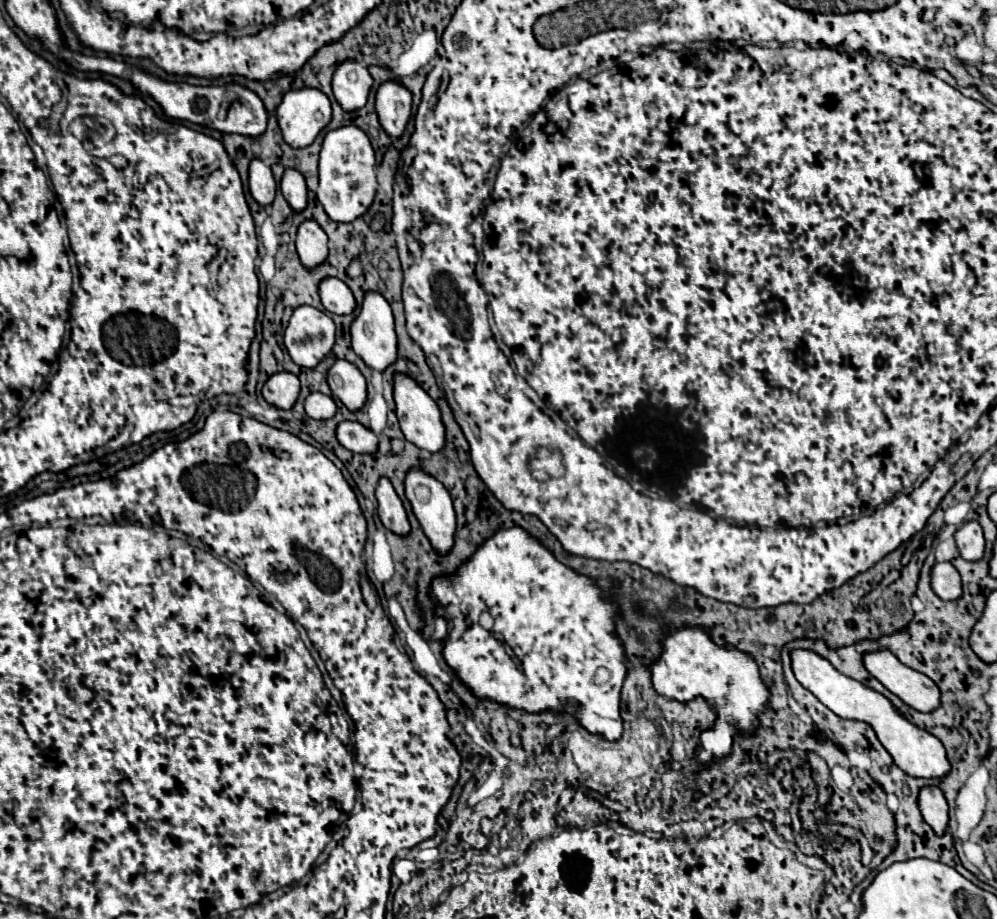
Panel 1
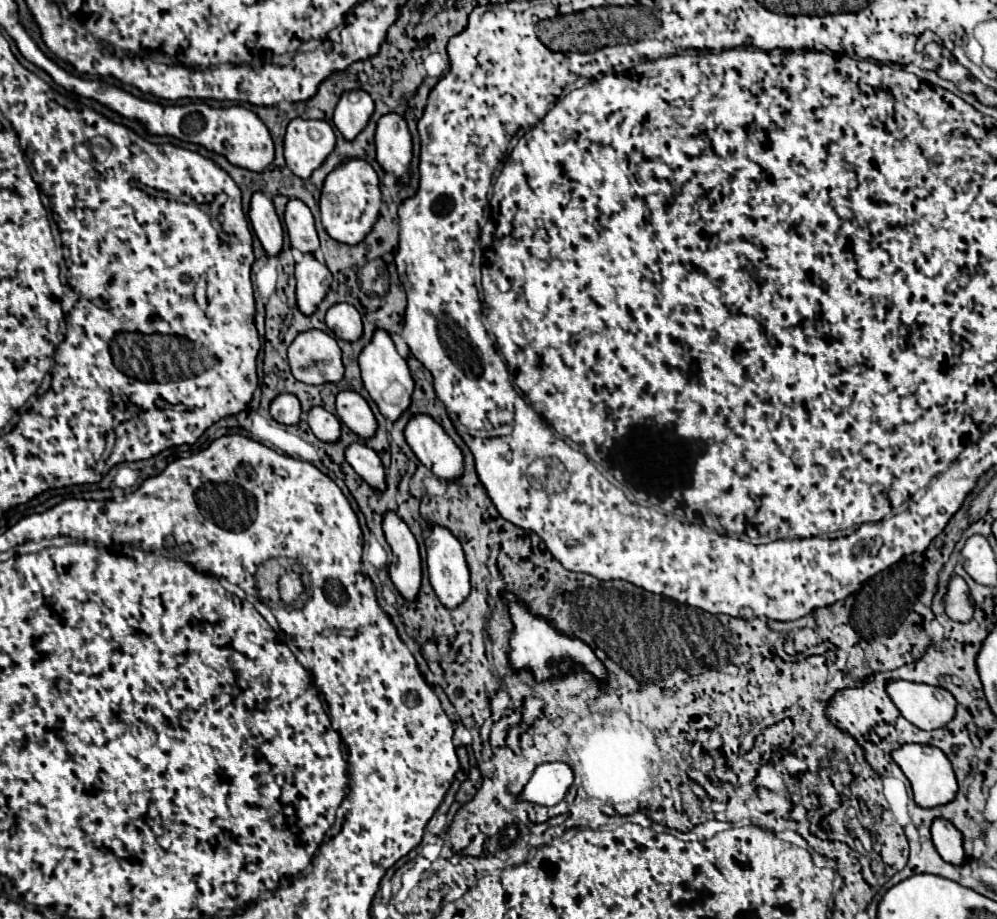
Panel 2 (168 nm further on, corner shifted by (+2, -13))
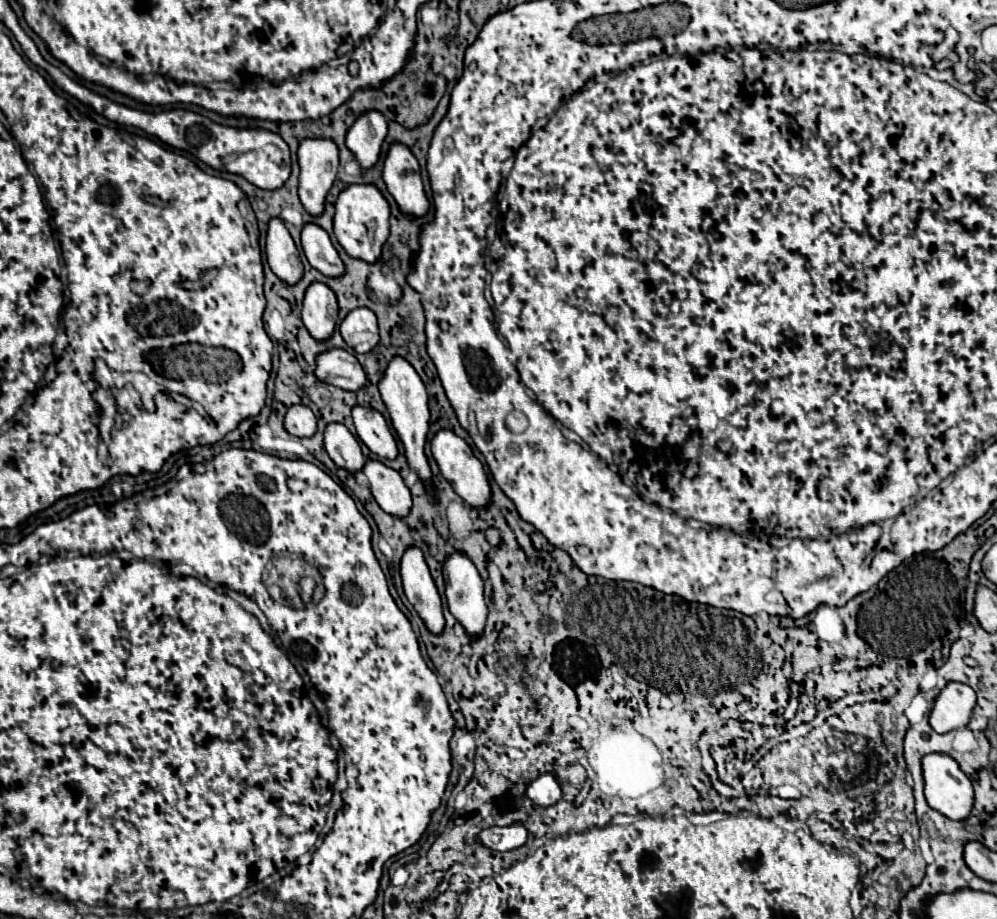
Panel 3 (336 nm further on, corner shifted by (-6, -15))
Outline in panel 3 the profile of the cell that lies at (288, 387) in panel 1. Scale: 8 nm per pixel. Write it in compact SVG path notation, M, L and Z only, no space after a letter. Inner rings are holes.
M294 405L286 413L284 427L286 427L286 431L290 435L304 439L304 437L312 437L316 433L318 421L316 421L316 415L312 413L310 407L306 407L306 405Z

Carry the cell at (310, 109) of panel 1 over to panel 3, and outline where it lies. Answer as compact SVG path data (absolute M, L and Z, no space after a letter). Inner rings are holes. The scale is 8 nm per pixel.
M304 139L298 149L300 163L300 203L312 215L320 217L326 195L338 171L338 147L330 139Z

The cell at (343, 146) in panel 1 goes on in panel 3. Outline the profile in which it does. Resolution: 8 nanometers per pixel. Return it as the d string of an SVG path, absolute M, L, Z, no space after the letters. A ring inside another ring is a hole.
M350 185L346 191L340 193L336 201L336 215L334 215L334 235L342 249L366 263L376 263L382 255L382 247L390 235L390 207L388 201L374 185Z

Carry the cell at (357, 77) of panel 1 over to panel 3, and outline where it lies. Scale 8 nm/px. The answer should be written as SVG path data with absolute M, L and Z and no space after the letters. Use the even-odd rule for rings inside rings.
M368 111L360 115L356 123L348 129L346 147L352 151L354 159L358 161L362 175L376 165L386 131L388 131L386 119L378 111Z

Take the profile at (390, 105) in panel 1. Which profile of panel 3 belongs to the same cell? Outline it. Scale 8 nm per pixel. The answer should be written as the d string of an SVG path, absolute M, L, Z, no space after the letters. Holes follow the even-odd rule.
M392 145L384 163L384 183L400 211L410 217L424 217L430 203L424 195L420 165L406 145Z

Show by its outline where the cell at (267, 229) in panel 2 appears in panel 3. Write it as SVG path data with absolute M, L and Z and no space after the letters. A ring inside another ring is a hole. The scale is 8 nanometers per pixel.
M280 219L270 221L270 229L266 237L266 259L274 275L288 285L296 285L304 275L300 253L286 225Z

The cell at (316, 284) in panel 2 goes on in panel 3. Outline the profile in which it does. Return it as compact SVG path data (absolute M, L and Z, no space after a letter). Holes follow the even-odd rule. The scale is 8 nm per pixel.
M312 283L304 297L302 321L308 333L316 341L326 341L334 335L334 325L338 317L338 303L334 291L324 283Z

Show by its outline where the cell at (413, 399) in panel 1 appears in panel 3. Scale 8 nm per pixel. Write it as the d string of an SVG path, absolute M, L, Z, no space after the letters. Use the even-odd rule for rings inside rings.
M438 431L430 445L432 445L432 455L434 455L436 463L444 475L444 479L452 485L452 489L470 507L486 507L486 503L490 503L490 483L488 483L488 477L484 473L482 463L474 457L470 445L452 431Z

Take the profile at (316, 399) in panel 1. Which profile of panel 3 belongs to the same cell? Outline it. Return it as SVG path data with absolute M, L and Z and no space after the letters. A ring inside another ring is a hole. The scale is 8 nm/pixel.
M330 423L324 431L324 447L336 467L346 469L348 473L356 475L362 471L366 457L354 435L340 423Z

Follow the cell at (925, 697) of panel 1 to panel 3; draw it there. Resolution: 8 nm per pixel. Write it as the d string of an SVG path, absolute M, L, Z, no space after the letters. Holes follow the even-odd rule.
M948 683L930 713L930 727L936 733L948 733L952 729L966 727L970 723L972 709L976 705L976 693L964 683Z

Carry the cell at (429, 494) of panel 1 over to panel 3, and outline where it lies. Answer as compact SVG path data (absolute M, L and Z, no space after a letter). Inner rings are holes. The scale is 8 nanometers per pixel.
M454 551L444 563L444 579L450 613L472 639L482 637L488 607L484 603L484 581L474 563L464 553Z

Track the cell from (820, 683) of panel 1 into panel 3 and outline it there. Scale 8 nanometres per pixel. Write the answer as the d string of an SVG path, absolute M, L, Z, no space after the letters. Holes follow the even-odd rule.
M932 753L922 759L924 769L924 793L932 809L940 811L948 819L968 819L974 807L972 781L958 767L958 763L942 753Z

